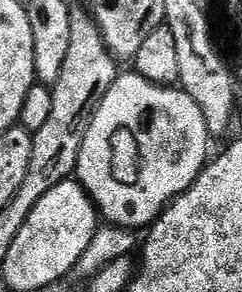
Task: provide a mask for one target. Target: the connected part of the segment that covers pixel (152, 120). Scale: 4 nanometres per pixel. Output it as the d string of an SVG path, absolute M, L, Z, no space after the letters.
M128 70L125 76L124 73L117 75L114 86L106 90L98 110L93 114L78 154L74 176L88 191L88 197L96 203L97 213L107 223L144 230L200 177L200 171L210 160L208 143L210 137L206 130L206 118L202 118L198 102L194 102L190 94L176 86L155 84L139 76L135 70Z

